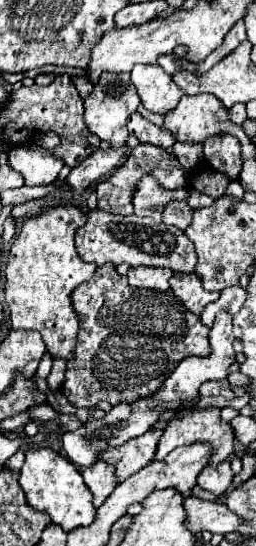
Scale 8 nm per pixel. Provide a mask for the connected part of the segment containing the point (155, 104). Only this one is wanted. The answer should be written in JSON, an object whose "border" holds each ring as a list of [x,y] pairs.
{"border":[[[137,64],[131,70],[131,82],[135,84],[141,104],[155,114],[165,114],[175,108],[183,96],[181,88],[171,80],[169,74],[163,72],[159,64]]]}

